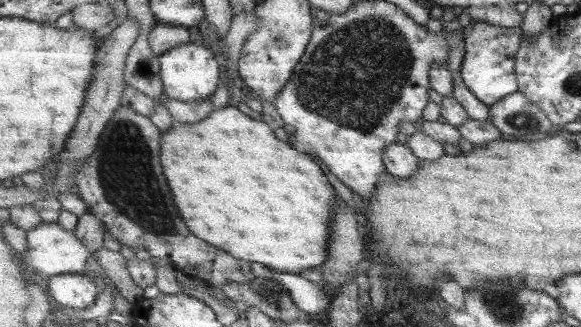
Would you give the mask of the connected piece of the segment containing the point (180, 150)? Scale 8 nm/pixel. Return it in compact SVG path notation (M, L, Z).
M227 105L197 123L175 122L161 134L161 148L162 166L166 166L166 178L170 178L174 202L178 202L186 226L190 226L198 238L214 242L213 245L222 250L230 250L230 254L242 261L258 262L273 271L296 276L306 268L326 264L326 258L330 258L326 250L330 208L338 196L312 157L298 152L288 142L280 142L262 119L251 118L237 107Z

